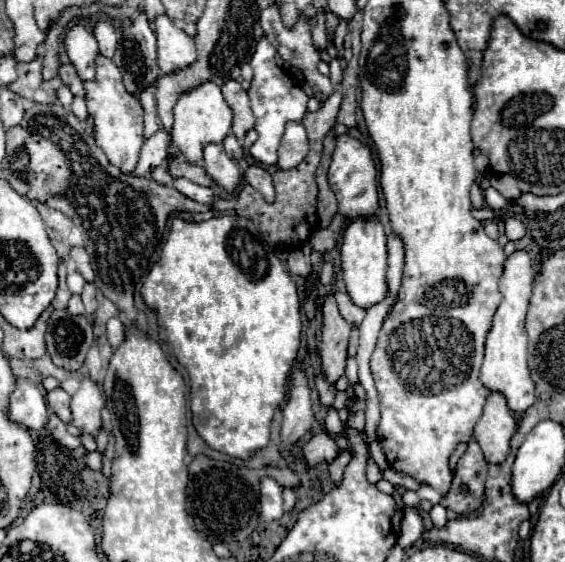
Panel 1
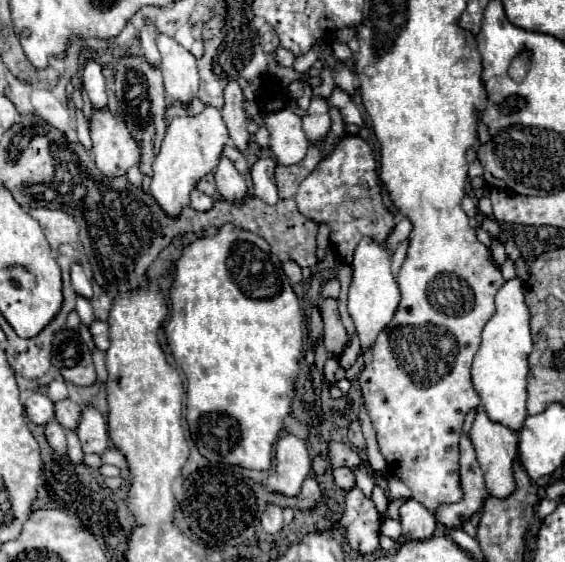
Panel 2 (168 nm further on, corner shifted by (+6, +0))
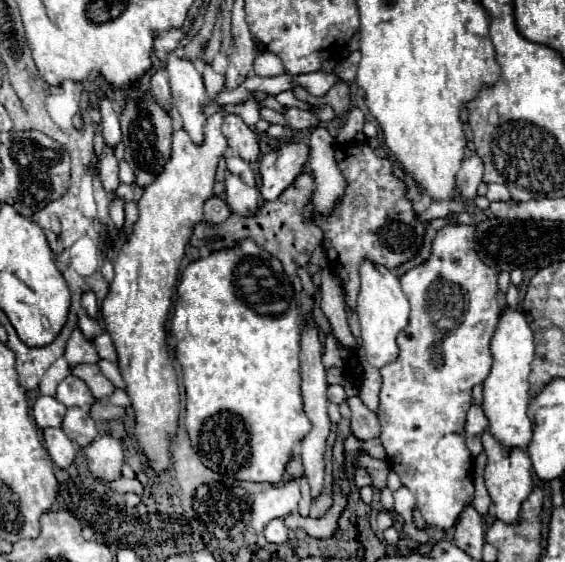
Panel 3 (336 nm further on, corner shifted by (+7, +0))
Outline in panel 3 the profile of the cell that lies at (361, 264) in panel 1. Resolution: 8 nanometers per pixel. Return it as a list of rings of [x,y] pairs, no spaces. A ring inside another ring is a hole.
[[[362,262],[360,266],[360,278],[362,278],[362,288],[358,294],[358,320],[360,320],[360,332],[362,332],[362,350],[366,354],[366,360],[382,368],[398,358],[398,344],[396,336],[408,326],[408,314],[410,314],[410,304],[408,298],[404,296],[400,282],[396,274],[384,266],[376,266],[372,262]]]

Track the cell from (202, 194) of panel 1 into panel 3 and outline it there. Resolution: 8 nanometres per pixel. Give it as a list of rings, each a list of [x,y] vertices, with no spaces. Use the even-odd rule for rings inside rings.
[[[210,198],[204,206],[204,220],[208,224],[220,224],[230,216],[230,208],[222,198]]]

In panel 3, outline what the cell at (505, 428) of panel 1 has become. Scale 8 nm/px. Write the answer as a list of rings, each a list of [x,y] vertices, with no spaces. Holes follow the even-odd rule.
[[[484,434],[484,452],[488,456],[484,480],[488,494],[492,498],[490,502],[490,516],[496,520],[502,520],[506,524],[518,524],[520,522],[520,508],[522,502],[530,496],[534,490],[534,474],[532,474],[532,462],[524,450],[514,450],[508,456],[500,448],[500,444],[492,438],[492,434]]]

